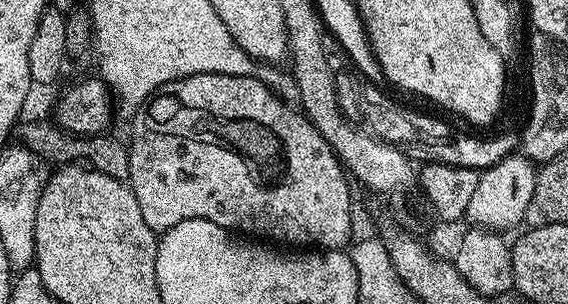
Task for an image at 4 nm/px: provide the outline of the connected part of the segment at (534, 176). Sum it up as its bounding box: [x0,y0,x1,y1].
[466,152,538,232]

